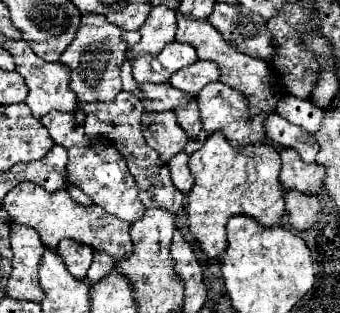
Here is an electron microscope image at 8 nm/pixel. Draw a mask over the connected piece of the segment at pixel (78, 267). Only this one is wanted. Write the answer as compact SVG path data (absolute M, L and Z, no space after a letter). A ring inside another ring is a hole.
M60 240L58 244L58 252L62 254L68 270L78 276L78 278L86 278L86 270L92 262L94 250L86 244L80 244L76 240Z

